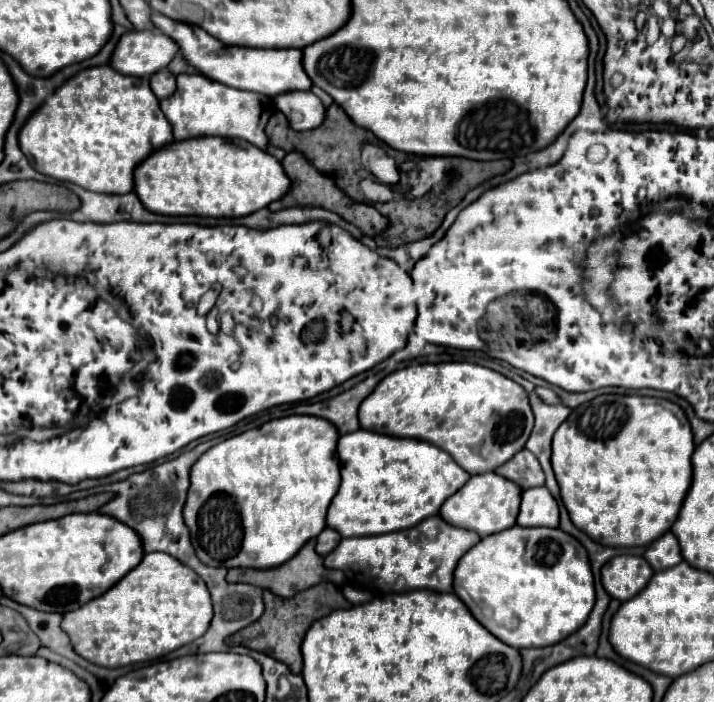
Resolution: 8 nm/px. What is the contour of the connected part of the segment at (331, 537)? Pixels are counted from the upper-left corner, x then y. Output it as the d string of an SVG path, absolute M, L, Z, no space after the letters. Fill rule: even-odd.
M325 528L325 530L317 536L317 546L315 546L317 554L327 556L331 550L335 550L335 546L339 544L339 540L341 540L341 536L339 536L335 530Z

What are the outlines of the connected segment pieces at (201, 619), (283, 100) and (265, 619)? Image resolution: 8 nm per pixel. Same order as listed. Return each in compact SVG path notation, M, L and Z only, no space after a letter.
M153 552L153 554L145 554L139 566L135 566L111 590L107 590L99 598L93 598L91 602L87 602L77 610L63 614L61 630L69 636L73 650L81 658L97 666L121 668L121 666L161 658L167 652L193 642L195 638L205 634L211 618L213 618L213 606L205 582L191 568L183 566L179 560L171 558L169 554Z
M291 90L287 94L275 96L273 100L277 110L287 116L293 130L311 130L321 126L321 122L325 120L325 106L309 90Z
M321 582L305 592L299 592L291 600L283 600L267 590L267 592L263 592L263 602L265 602L263 616L257 622L253 622L249 628L239 630L233 636L233 640L235 640L235 644L241 644L245 648L253 648L253 650L259 650L271 658L277 658L279 662L287 664L293 670L293 674L301 674L301 668L303 668L301 640L305 638L305 632L309 630L311 622L327 616L335 608L349 608L351 606L345 600L345 596L341 594L341 590L329 582Z

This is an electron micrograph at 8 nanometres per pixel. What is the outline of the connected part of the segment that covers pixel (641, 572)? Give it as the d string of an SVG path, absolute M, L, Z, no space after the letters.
M615 556L601 568L603 588L611 598L617 598L619 602L627 602L639 594L651 576L653 570L641 556Z

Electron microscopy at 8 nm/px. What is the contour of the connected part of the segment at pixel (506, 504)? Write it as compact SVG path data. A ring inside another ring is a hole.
M495 472L471 476L461 490L457 490L439 510L445 522L453 526L463 526L467 530L475 530L479 536L497 534L499 530L507 530L515 526L521 504L521 490L515 482L507 482L507 478L499 478Z

